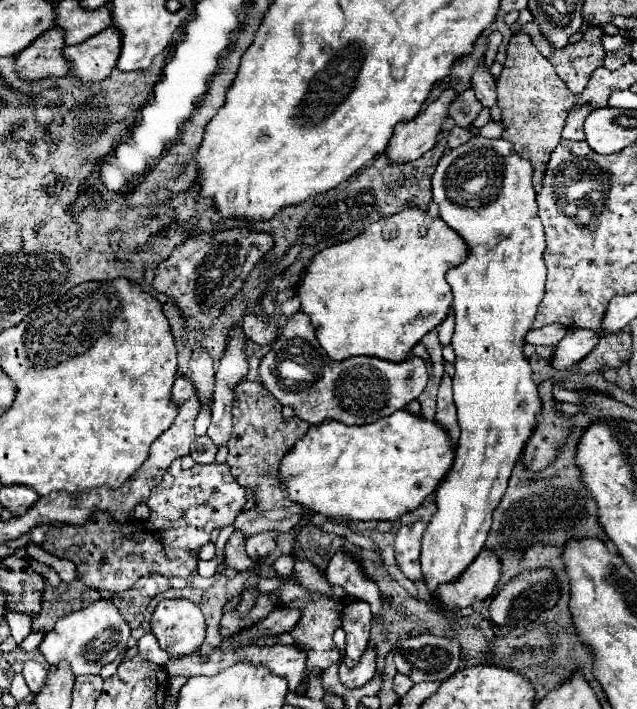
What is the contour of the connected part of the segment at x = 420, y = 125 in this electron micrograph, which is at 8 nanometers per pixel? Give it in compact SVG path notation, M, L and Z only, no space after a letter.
M454 90L442 92L442 96L428 104L412 122L398 124L394 128L394 136L386 148L388 162L406 164L418 160L422 154L432 150L436 144L436 136L448 116L448 104L454 100Z

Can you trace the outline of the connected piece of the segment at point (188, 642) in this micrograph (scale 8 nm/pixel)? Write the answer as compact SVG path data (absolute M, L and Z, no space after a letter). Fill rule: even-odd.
M162 600L154 610L150 626L160 648L166 650L170 658L200 650L206 636L204 616L190 600Z

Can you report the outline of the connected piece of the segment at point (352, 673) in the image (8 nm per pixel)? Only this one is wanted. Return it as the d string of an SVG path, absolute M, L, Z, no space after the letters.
M368 644L364 656L354 668L348 668L344 660L337 662L339 679L346 688L358 688L364 686L368 680L376 674L376 644Z

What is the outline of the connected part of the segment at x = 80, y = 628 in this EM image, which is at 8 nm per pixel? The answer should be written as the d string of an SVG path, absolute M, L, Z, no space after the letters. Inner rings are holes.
M98 600L98 602L90 604L88 608L62 616L56 622L56 626L52 628L52 632L48 632L44 636L38 650L44 654L44 658L50 662L50 666L56 666L58 662L66 660L66 662L70 662L72 672L76 676L100 674L104 664L116 660L120 656L120 652L124 652L128 638L130 638L128 622L118 612L118 608L112 604L112 600Z

